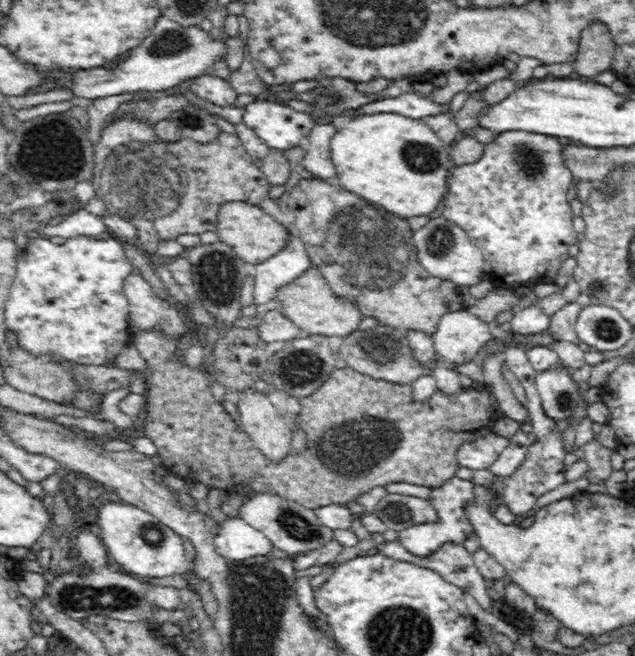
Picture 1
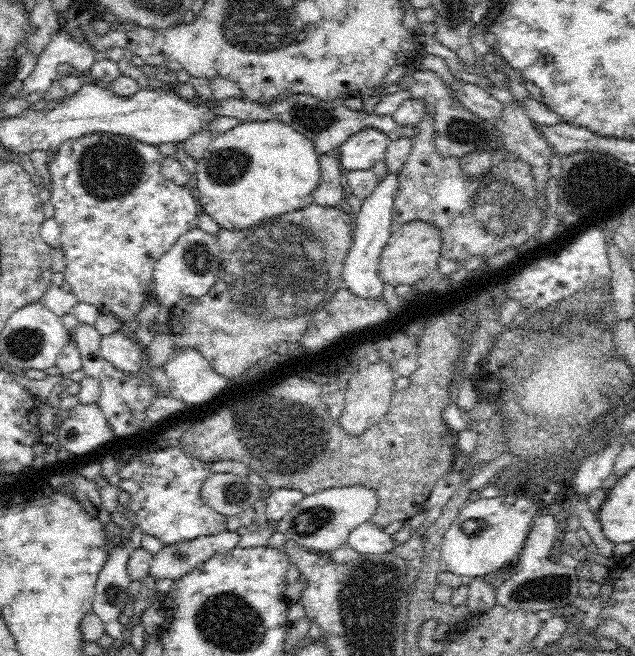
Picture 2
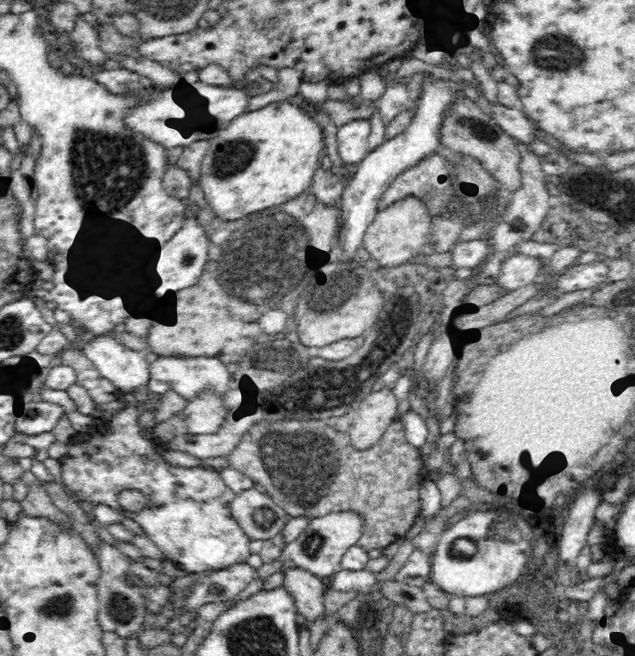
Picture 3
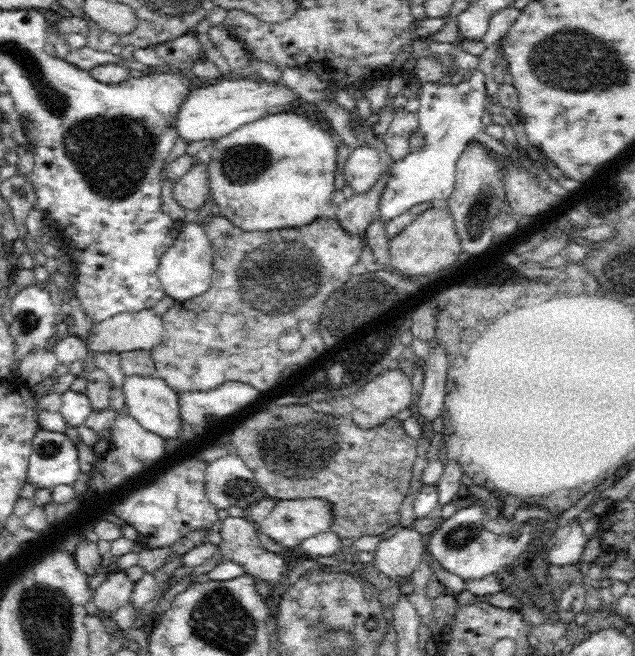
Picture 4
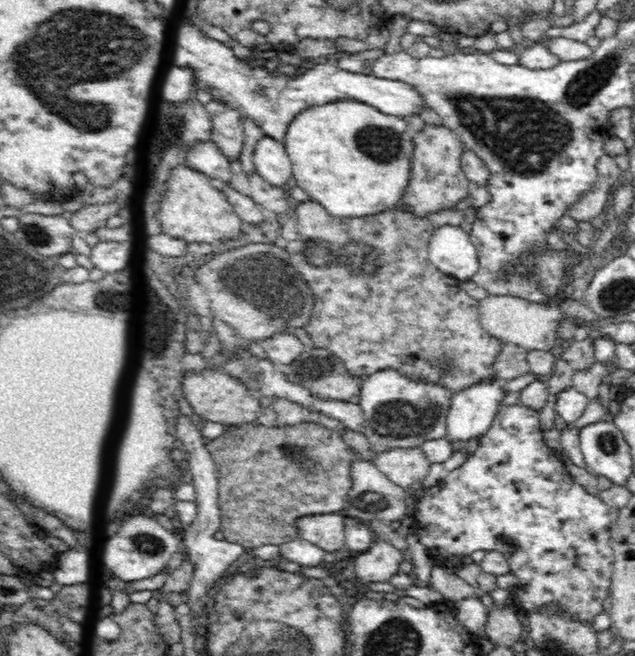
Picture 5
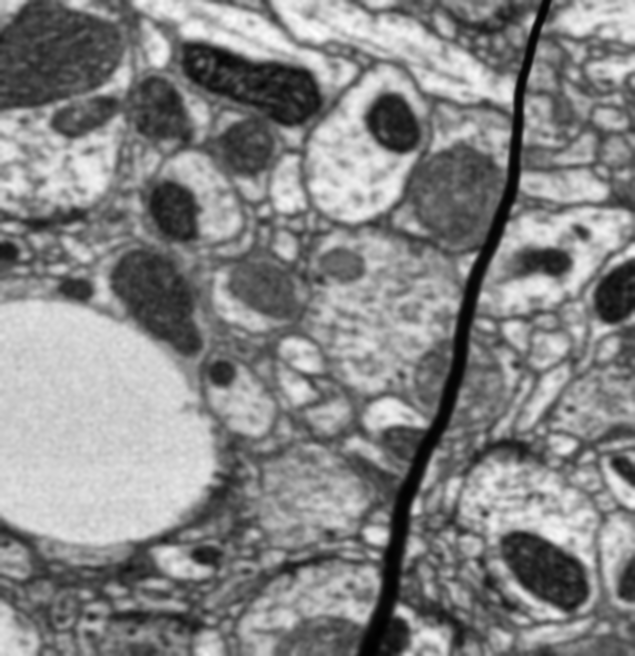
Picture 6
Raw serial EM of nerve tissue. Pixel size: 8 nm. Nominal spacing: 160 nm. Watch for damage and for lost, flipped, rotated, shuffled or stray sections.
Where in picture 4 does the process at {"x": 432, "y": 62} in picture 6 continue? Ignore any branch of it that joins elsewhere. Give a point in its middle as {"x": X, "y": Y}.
{"x": 97, "y": 180}

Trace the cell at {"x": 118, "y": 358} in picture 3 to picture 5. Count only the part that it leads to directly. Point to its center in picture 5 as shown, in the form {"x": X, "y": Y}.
{"x": 471, "y": 415}

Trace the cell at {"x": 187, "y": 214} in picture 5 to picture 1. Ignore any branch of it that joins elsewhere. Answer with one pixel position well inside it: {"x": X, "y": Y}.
{"x": 256, "y": 237}

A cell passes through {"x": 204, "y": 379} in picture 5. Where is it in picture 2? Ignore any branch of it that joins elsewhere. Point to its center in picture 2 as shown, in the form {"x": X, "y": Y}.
{"x": 367, "y": 395}

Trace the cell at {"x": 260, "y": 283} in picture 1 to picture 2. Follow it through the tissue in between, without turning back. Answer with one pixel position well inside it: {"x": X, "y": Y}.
{"x": 372, "y": 221}

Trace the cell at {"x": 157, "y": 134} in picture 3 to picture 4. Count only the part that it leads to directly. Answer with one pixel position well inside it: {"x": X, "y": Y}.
{"x": 208, "y": 113}

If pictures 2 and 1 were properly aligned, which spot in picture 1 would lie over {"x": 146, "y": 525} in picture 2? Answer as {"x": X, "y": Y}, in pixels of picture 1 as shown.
{"x": 479, "y": 543}

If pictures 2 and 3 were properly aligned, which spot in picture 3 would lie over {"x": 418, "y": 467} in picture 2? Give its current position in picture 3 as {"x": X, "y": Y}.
{"x": 412, "y": 485}

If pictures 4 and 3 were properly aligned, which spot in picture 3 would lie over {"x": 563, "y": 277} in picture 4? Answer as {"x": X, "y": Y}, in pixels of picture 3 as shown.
{"x": 574, "y": 295}

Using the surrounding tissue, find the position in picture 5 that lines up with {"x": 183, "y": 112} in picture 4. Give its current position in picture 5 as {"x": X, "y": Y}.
{"x": 446, "y": 101}

